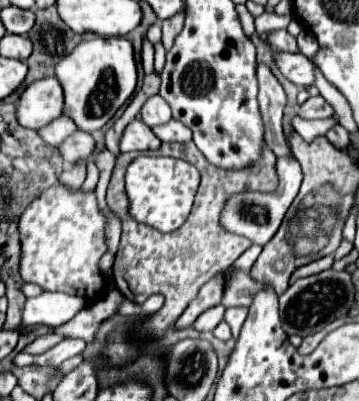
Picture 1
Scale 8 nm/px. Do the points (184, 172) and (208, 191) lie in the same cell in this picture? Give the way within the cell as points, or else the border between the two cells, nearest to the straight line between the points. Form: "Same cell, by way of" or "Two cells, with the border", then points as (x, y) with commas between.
Two cells, with the border (194, 205), (200, 183), (200, 173), (192, 163), (187, 163), (187, 161), (181, 158), (171, 158)

